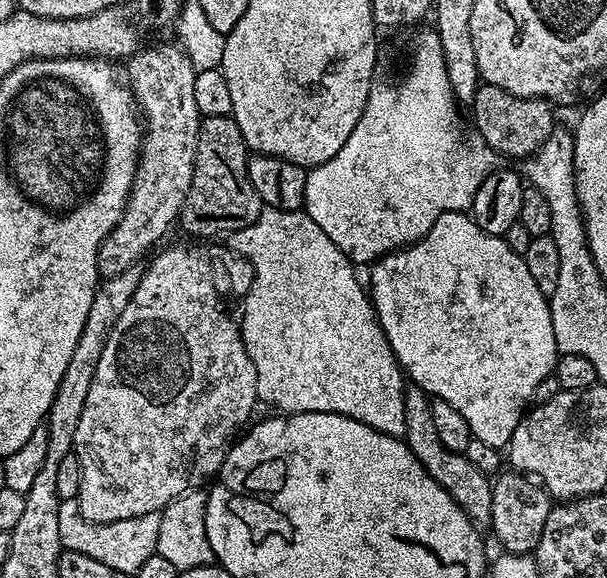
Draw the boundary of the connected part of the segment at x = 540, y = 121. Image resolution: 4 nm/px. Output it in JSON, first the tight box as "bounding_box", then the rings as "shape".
{"bounding_box":[470,84,555,159],"shape":[[[479,84],[476,95],[470,102],[472,117],[476,125],[475,132],[490,149],[499,156],[525,159],[546,142],[553,133],[555,110],[551,102],[540,97],[522,97],[512,95],[495,84]]]}

